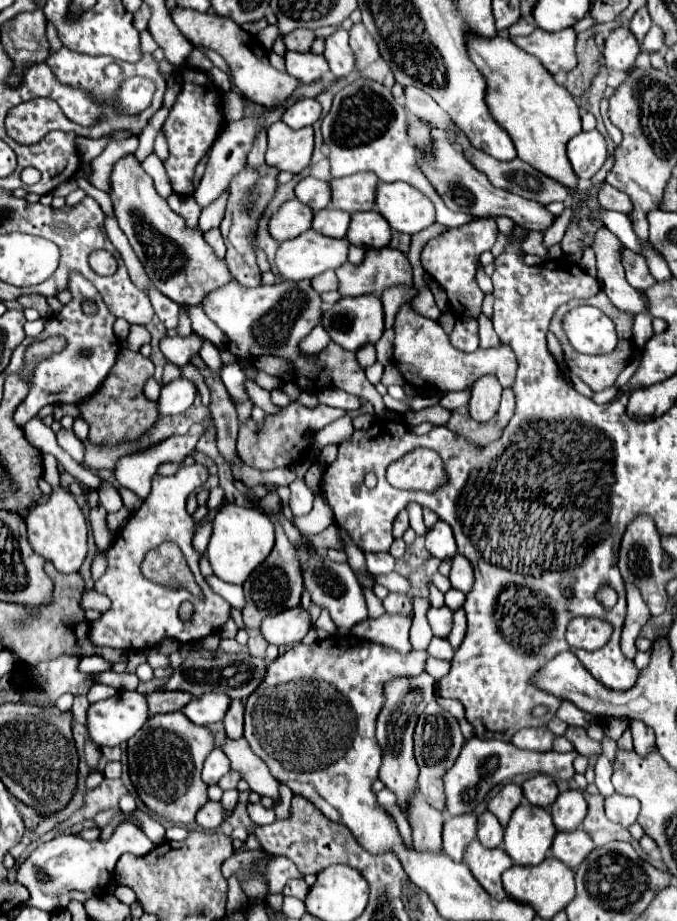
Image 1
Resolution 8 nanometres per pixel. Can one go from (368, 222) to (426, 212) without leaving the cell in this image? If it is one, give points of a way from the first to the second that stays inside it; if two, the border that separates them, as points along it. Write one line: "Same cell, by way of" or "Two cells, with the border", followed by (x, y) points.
Two cells, with the border (375, 209), (380, 213), (380, 216), (384, 217), (384, 220), (388, 221), (388, 224), (391, 226), (392, 230)

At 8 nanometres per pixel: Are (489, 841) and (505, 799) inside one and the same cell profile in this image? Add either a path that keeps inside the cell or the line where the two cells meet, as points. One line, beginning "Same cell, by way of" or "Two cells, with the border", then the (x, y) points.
Two cells, with the border (488, 810), (491, 813), (493, 813), (493, 815), (495, 815), (497, 819), (499, 819), (499, 821), (502, 823), (502, 826), (505, 828)

